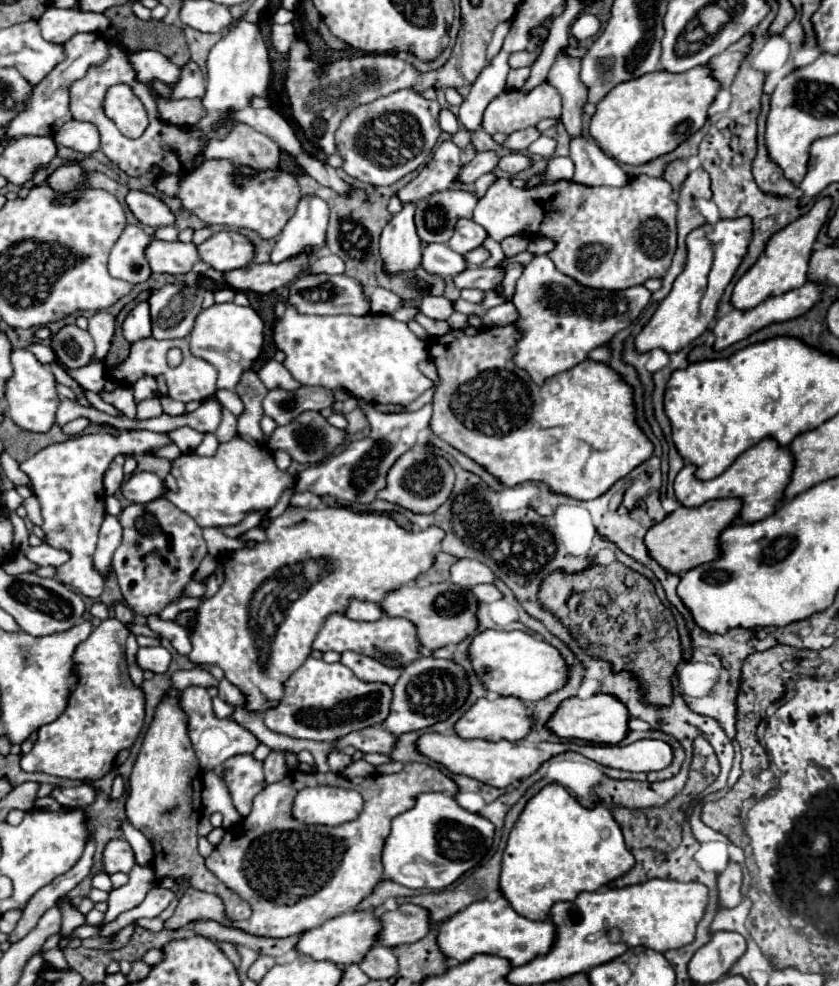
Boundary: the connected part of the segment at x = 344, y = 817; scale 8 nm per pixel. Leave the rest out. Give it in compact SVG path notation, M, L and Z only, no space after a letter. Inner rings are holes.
M302 789L294 799L292 817L304 825L337 826L356 819L363 805L362 795L354 789Z

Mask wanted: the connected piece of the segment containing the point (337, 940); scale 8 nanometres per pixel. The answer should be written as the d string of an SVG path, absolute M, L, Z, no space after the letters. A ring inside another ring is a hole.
M348 911L316 929L302 933L296 943L296 951L312 957L314 961L332 961L336 965L360 963L364 959L364 953L374 945L376 929L380 929L380 923L376 921L376 915L372 911Z

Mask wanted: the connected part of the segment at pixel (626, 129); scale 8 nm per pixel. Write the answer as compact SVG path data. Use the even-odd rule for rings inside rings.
M708 65L680 75L656 71L648 77L626 81L624 85L616 85L616 89L596 105L596 113L590 121L590 139L616 163L644 165L674 151L702 129L718 89L720 85L708 77Z

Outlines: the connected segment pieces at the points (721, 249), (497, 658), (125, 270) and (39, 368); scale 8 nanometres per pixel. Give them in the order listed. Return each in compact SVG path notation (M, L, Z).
M750 217L722 219L714 225L702 225L702 227L694 229L686 239L686 249L688 249L686 267L676 277L674 287L668 293L668 297L660 303L660 307L656 309L656 313L652 315L648 325L636 337L636 341L634 341L636 351L648 353L652 349L662 349L666 353L676 353L676 351L684 349L688 343L692 343L696 337L700 337L702 331L714 319L716 303L720 301L726 285L732 281L734 271L738 269L744 253L748 251L750 239L752 239Z
M486 629L474 635L468 657L472 661L474 673L484 683L484 687L496 695L518 697L524 703L540 701L554 693L566 683L568 667L562 655L542 639L536 639L524 631L494 631Z
M128 225L110 253L110 263L108 263L110 275L128 281L132 285L148 281L152 269L148 265L144 251L150 245L150 241L152 241L150 235L146 235L140 227Z
M26 349L12 351L12 367L14 367L14 375L6 383L8 415L22 429L28 429L28 431L34 431L34 433L46 433L54 425L56 409L60 405L60 399L58 399L58 393L56 393L56 377L52 375L52 371L46 365L42 365Z

